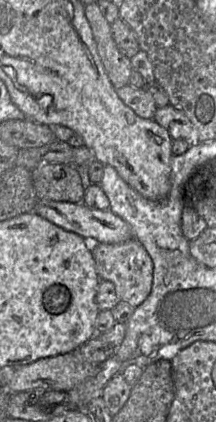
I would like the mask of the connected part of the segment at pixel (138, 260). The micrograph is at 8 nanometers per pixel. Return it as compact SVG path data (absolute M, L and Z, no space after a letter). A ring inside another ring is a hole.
M135 238L118 244L91 243L91 252L100 280L113 283L119 301L135 308L147 298L152 287L153 262Z

